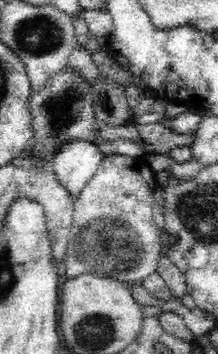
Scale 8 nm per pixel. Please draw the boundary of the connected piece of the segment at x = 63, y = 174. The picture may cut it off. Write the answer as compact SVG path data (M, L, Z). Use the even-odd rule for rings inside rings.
M69 140L61 144L57 154L53 156L51 170L57 174L61 184L69 190L69 194L77 200L83 186L95 176L105 154L99 146L89 144L85 140Z

